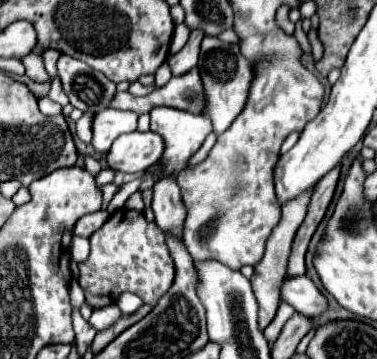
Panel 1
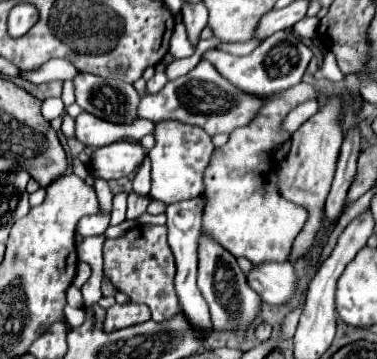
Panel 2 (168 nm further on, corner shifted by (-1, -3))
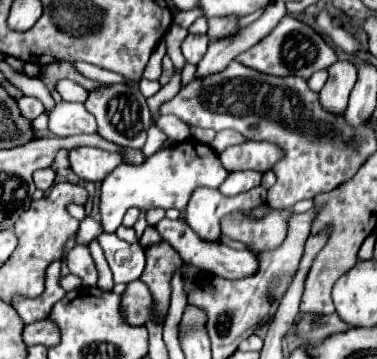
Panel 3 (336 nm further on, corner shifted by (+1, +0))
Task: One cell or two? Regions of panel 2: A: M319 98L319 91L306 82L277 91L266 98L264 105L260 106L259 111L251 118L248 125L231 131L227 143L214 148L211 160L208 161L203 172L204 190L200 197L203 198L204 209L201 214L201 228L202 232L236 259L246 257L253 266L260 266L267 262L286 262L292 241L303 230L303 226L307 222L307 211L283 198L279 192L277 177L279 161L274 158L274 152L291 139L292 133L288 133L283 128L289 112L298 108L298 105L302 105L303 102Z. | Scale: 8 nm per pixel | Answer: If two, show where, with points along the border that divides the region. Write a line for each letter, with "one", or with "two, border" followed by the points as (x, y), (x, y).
A: one

